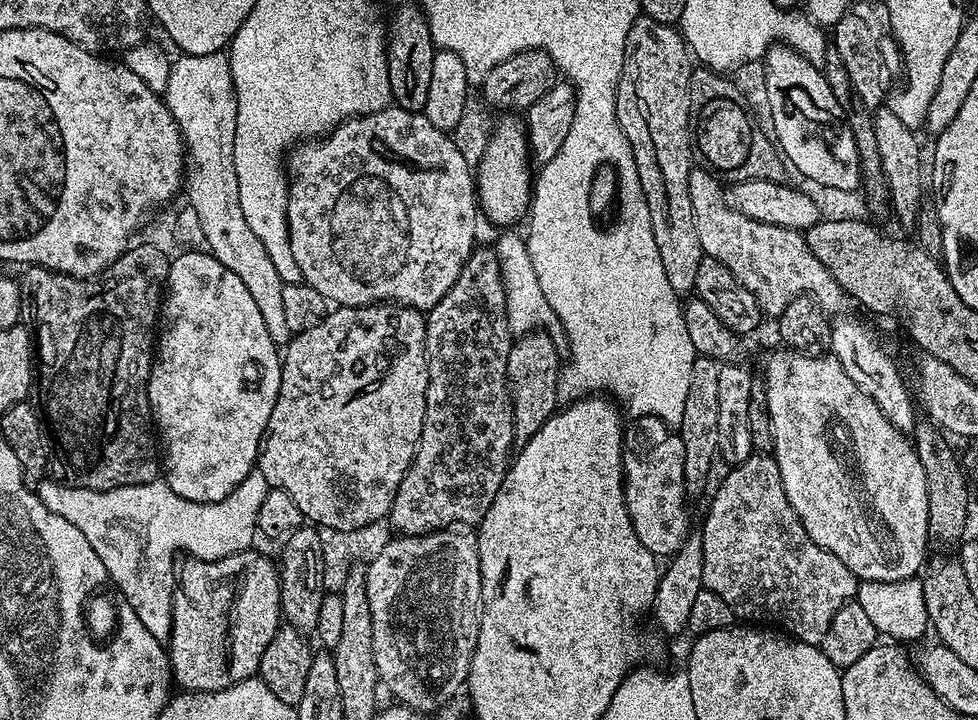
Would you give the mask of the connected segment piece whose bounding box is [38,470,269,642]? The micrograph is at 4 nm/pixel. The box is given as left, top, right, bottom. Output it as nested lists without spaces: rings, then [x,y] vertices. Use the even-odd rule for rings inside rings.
[[[253,470],[238,487],[222,502],[182,502],[182,497],[174,494],[163,479],[157,478],[149,484],[134,484],[115,488],[106,492],[92,491],[89,488],[70,488],[55,479],[48,478],[39,485],[38,495],[43,504],[54,514],[66,518],[66,522],[74,522],[82,534],[86,534],[86,542],[94,546],[94,554],[102,558],[102,566],[106,566],[108,579],[127,595],[133,610],[138,614],[138,622],[154,634],[154,638],[167,641],[172,633],[172,593],[164,590],[158,580],[174,578],[172,555],[181,548],[189,552],[196,560],[221,560],[235,552],[246,552],[253,547],[252,539],[257,539],[258,529],[256,515],[262,506],[262,498],[266,498],[269,486],[266,478],[259,470]]]

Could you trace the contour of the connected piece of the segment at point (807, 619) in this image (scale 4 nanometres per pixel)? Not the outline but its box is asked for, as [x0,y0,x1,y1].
[699,454,858,646]

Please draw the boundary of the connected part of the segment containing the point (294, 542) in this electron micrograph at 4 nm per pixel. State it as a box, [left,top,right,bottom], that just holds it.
[278,526,326,630]

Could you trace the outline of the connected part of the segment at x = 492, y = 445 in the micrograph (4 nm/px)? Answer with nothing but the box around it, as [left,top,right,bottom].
[387,251,514,536]

